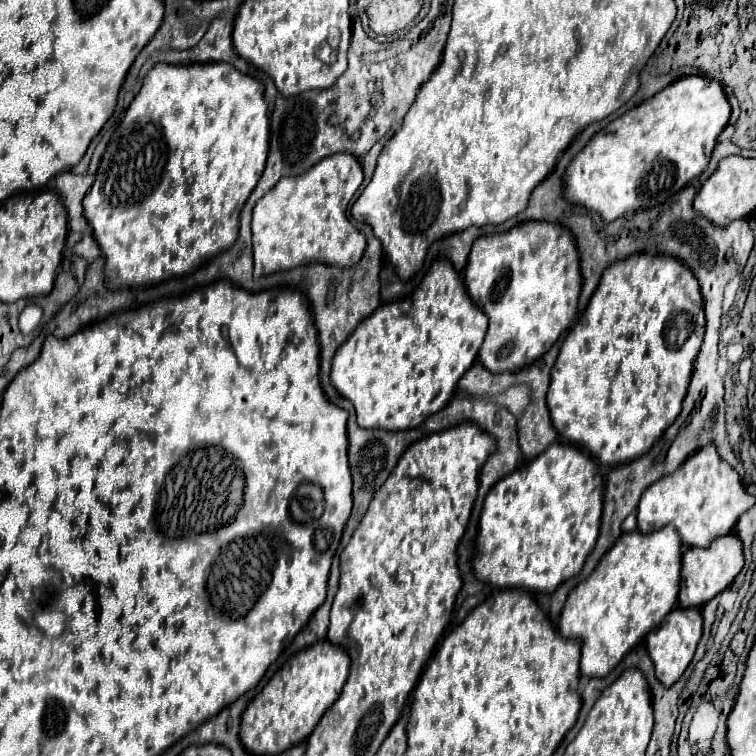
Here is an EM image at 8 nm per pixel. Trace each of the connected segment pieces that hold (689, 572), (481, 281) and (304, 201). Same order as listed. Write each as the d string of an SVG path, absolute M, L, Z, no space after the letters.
M725 535L715 539L707 549L703 547L689 547L683 553L683 567L681 567L681 589L679 589L679 607L701 607L711 601L717 593L727 589L735 575L743 567L743 551L741 541L735 535Z
M525 221L505 233L481 235L473 241L469 263L465 267L465 289L471 301L489 317L489 329L479 349L481 363L491 373L517 371L535 363L545 355L563 331L571 327L577 313L577 301L581 293L579 253L573 243L571 231L559 223Z
M349 153L329 155L299 177L283 177L253 209L253 275L263 277L289 271L303 263L325 263L335 267L355 265L365 251L365 235L347 219L347 207L361 183L363 169L357 157Z

